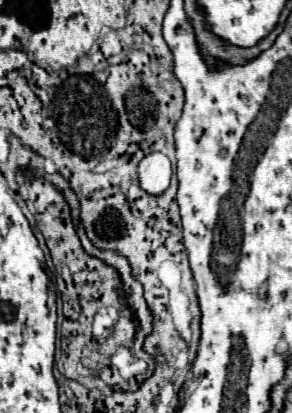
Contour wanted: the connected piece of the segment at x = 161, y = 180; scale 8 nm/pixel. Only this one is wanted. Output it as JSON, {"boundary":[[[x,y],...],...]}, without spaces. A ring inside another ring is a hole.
{"boundary":[[[149,153],[139,163],[141,187],[153,195],[163,193],[169,187],[172,174],[171,162],[163,153]]]}

